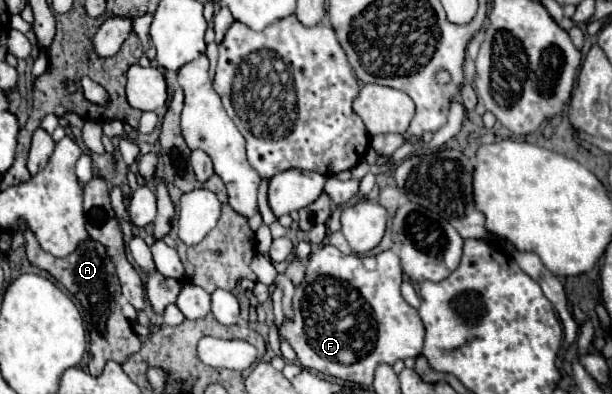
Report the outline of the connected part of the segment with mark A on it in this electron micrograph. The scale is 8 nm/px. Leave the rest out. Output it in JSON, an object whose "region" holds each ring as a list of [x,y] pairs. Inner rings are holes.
{"region":[[[31,230],[25,232],[25,248],[27,248],[27,258],[33,266],[47,270],[55,280],[59,280],[67,290],[75,288],[73,294],[79,300],[79,304],[85,310],[85,322],[87,322],[87,330],[89,330],[89,372],[93,376],[97,376],[105,362],[115,360],[119,364],[123,364],[131,354],[135,354],[141,348],[141,340],[139,336],[133,332],[131,322],[123,316],[119,302],[115,300],[115,292],[117,292],[117,272],[115,266],[105,250],[105,246],[101,246],[95,240],[89,240],[85,244],[81,244],[71,256],[55,260],[49,258],[49,252],[41,250],[35,234]]]}

